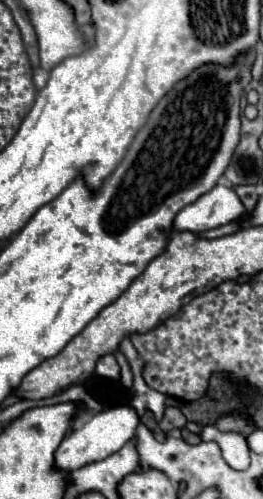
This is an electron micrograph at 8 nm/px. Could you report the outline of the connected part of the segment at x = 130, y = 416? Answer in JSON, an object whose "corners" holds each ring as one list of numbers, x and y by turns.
{"corners":[[117,406,117,408,109,408,95,414,89,422,85,422,83,428,75,430,71,436,67,436,59,444,59,448,55,450,55,468,63,474,69,474,73,470,87,466,89,462,105,460,109,454,115,454,127,440,135,436,137,424,139,424,139,416,129,406]]}

